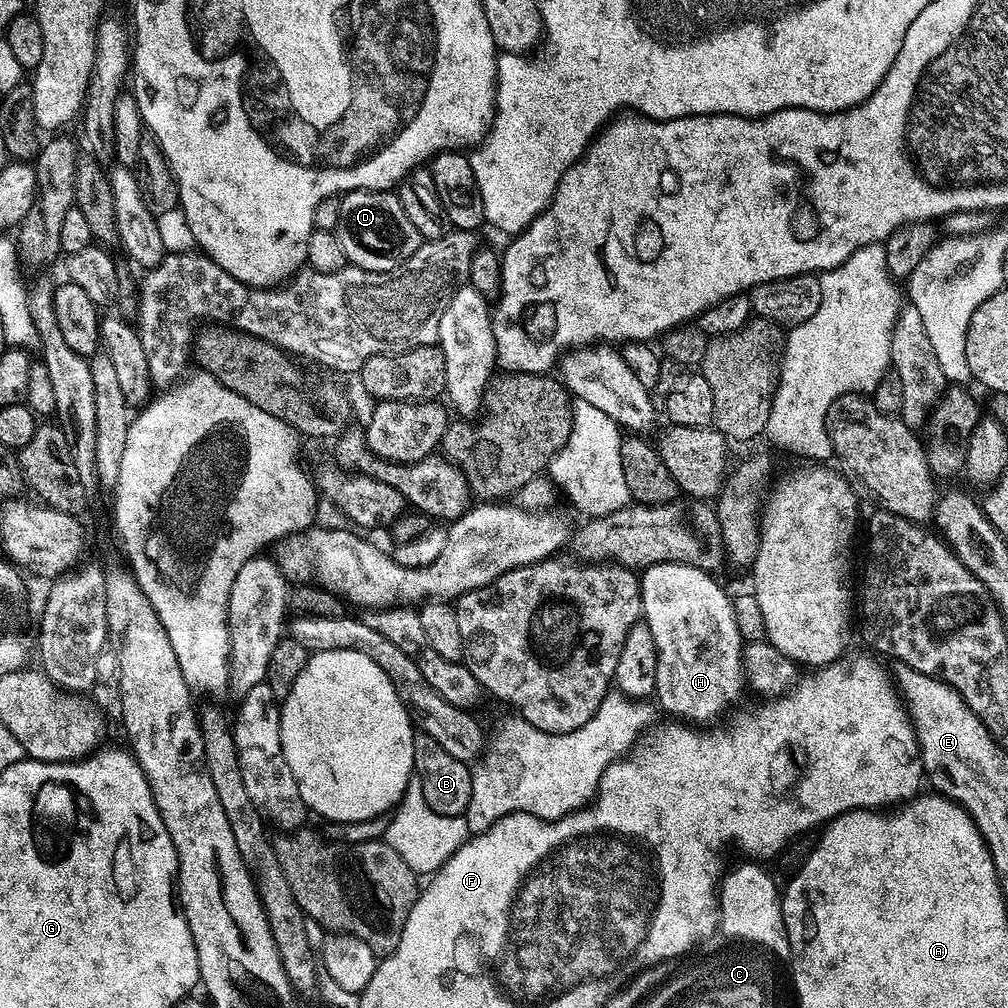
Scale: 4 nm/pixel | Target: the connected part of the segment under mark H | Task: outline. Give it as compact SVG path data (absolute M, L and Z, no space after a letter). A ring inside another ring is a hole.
M655 564L643 569L640 576L640 607L642 609L642 620L650 626L650 634L654 634L654 646L658 650L658 670L656 671L655 699L660 699L660 704L669 712L669 717L679 718L684 722L700 722L696 720L708 720L716 716L727 704L732 704L740 696L740 684L742 688L742 641L738 634L738 624L734 622L732 610L733 597L727 596L720 589L717 577L710 572L703 572L689 564Z

